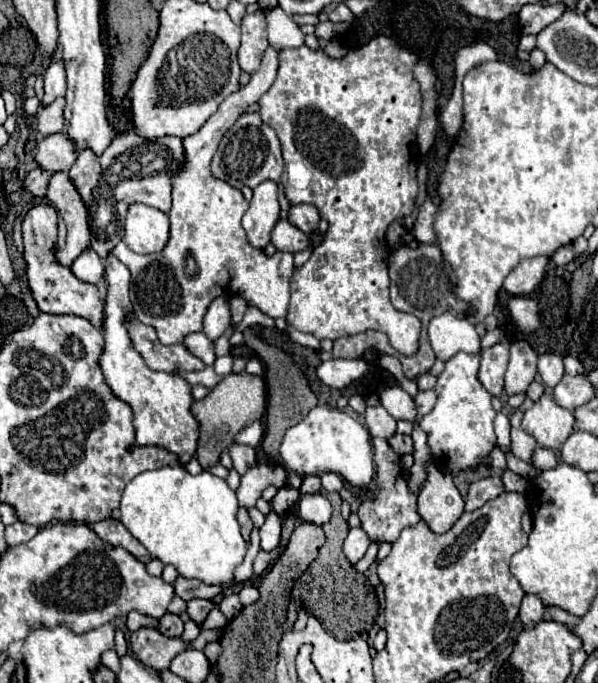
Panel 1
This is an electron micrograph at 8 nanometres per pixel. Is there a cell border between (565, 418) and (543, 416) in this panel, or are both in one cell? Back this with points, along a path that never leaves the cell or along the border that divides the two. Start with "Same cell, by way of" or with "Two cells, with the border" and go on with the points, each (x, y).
Same cell, by way of (554, 420)

